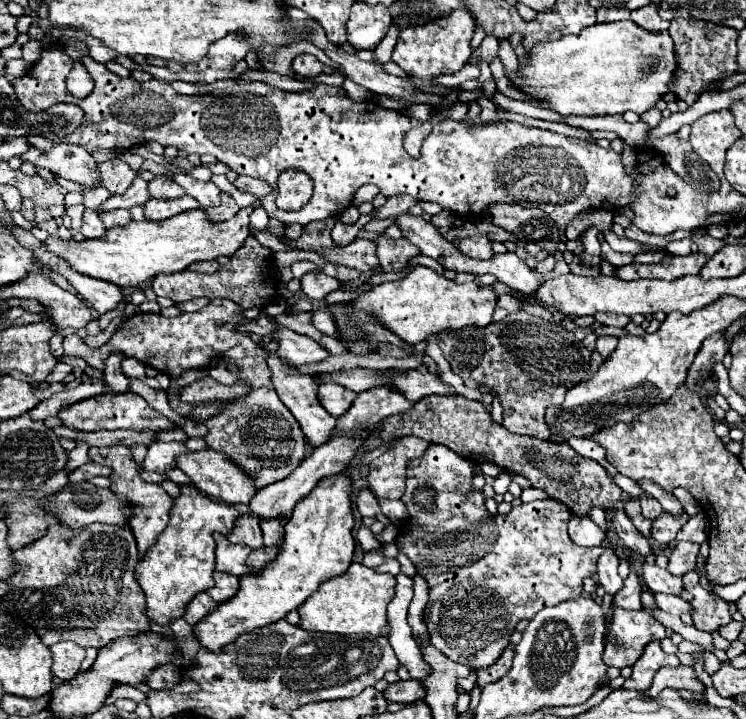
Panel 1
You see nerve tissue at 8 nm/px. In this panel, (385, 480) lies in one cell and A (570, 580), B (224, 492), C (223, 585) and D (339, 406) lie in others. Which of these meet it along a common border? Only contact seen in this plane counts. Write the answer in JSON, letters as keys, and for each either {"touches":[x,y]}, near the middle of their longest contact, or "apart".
{"A":{"touches":[409,466]},"B":"apart","C":"apart","D":"apart"}

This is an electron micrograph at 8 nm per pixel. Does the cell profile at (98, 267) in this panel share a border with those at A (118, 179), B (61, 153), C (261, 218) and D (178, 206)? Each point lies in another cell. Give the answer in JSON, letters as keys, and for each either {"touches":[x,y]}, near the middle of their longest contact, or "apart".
{"A":"apart","B":"apart","C":{"touches":[250,215]},"D":{"touches":[171,216]}}

